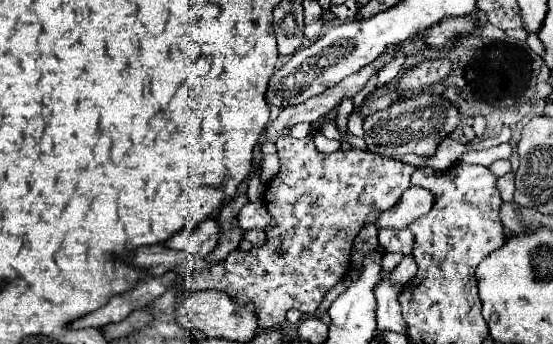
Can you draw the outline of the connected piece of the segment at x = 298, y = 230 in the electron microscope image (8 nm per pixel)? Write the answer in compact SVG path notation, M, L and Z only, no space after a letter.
M293 136L281 138L277 142L281 170L279 174L267 184L265 190L265 206L269 210L273 226L265 230L267 240L263 246L253 246L251 252L233 250L225 262L211 266L209 270L195 270L193 272L193 290L221 290L225 292L237 306L255 306L259 328L277 328L285 322L287 310L295 308L307 316L313 316L319 308L321 298L333 288L349 270L353 240L363 228L365 216L371 210L387 210L395 206L401 194L411 186L411 174L415 166L403 164L393 158L377 156L367 150L339 150L333 154L317 152L313 138L307 136L303 140L295 140Z

